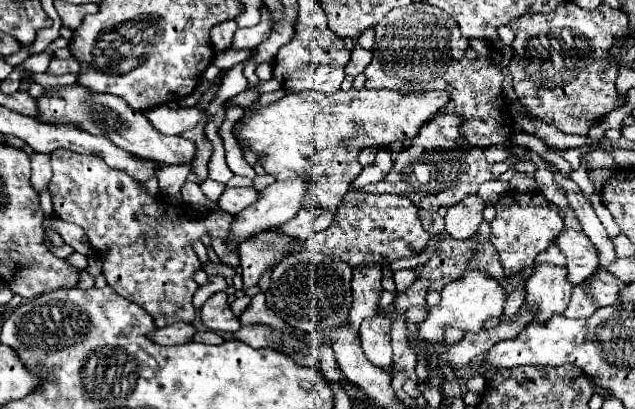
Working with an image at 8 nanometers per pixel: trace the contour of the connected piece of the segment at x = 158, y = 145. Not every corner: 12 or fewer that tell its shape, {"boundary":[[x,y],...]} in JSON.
{"boundary":[[69,85],[37,99],[45,123],[75,123],[167,165],[195,143],[163,135],[113,95]]}

